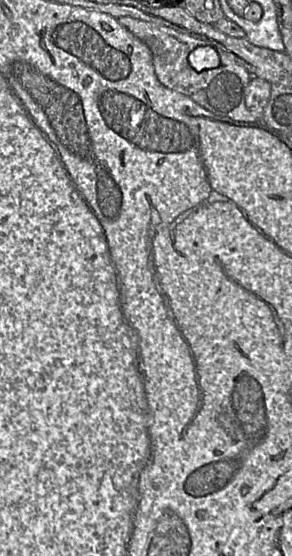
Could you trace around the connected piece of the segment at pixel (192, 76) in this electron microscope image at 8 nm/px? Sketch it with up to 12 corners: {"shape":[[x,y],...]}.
{"shape":[[132,17],[116,19],[149,47],[163,86],[242,122],[252,76],[217,49],[220,65],[196,71],[188,55],[210,43]]}

